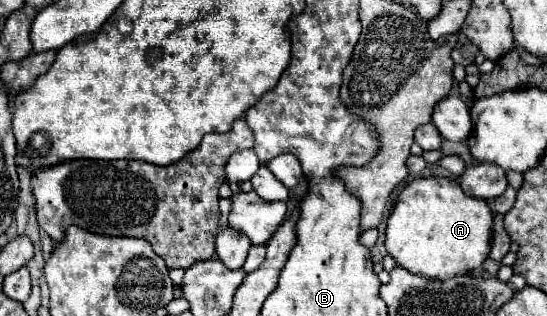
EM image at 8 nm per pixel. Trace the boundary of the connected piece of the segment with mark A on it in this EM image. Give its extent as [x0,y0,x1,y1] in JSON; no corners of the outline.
[386,162,508,280]

